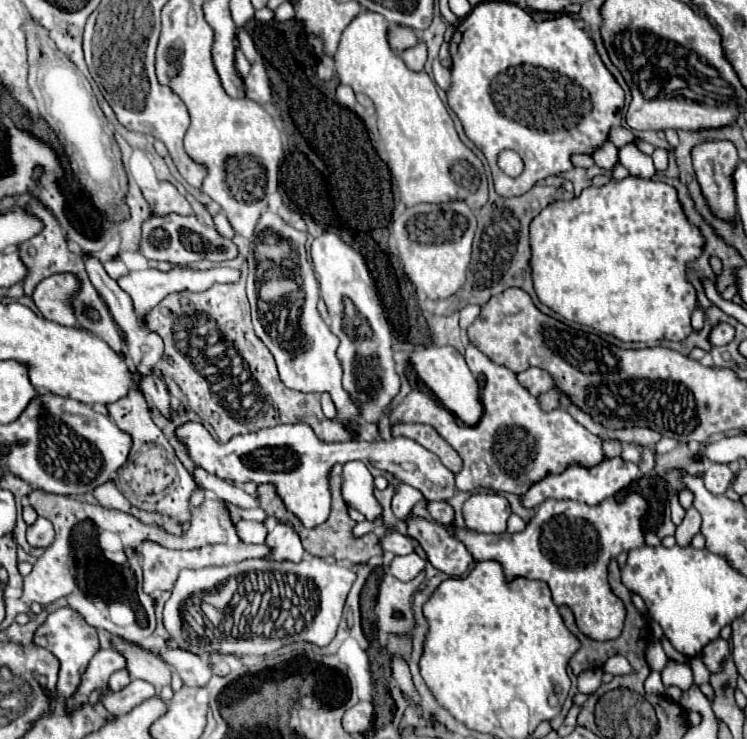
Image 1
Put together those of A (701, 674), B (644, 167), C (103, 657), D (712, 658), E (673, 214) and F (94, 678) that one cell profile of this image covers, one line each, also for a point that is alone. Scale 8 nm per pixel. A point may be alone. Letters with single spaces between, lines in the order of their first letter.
A
B
C F
D
E

